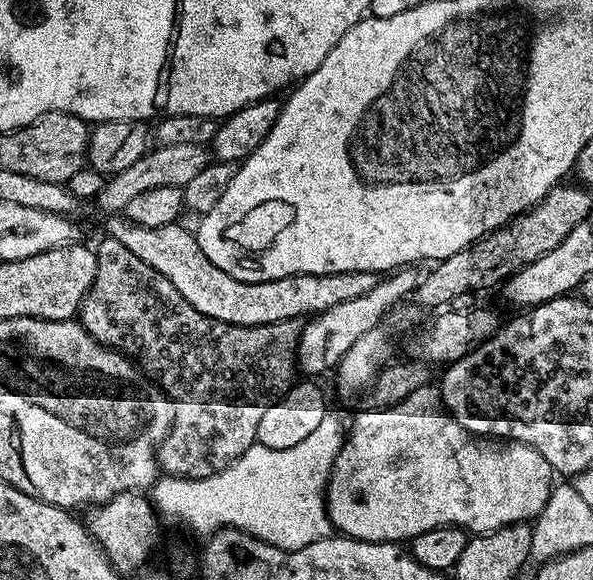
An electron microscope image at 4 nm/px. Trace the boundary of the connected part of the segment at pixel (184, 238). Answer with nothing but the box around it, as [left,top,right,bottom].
[105,215,380,325]

